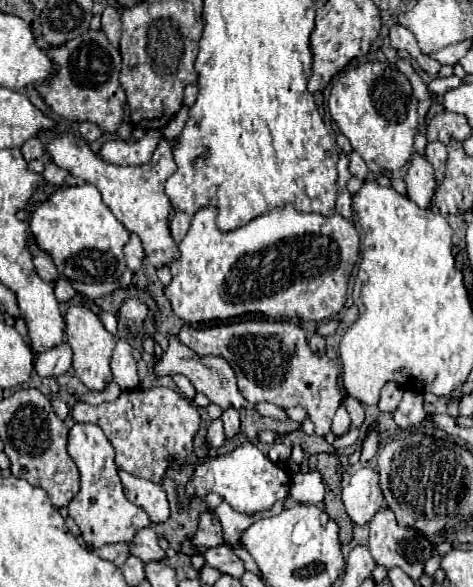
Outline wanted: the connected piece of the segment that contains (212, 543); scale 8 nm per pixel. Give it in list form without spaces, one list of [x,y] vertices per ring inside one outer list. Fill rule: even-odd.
[[[206,511],[206,513],[200,515],[200,527],[198,527],[192,543],[196,547],[196,555],[192,555],[192,565],[196,569],[200,569],[204,565],[202,551],[208,549],[208,547],[216,547],[216,545],[224,543],[222,525],[220,525],[220,521],[218,521],[214,511]]]

